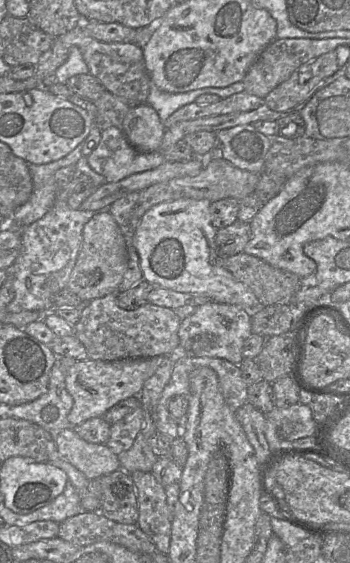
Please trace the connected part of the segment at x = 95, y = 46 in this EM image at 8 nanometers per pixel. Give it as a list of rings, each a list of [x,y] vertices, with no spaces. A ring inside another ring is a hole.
[[[80,25],[61,35],[58,39],[68,48],[78,47],[89,68],[105,90],[130,106],[147,103],[150,91],[150,76],[145,66],[143,50],[136,43],[104,43],[89,36]]]

